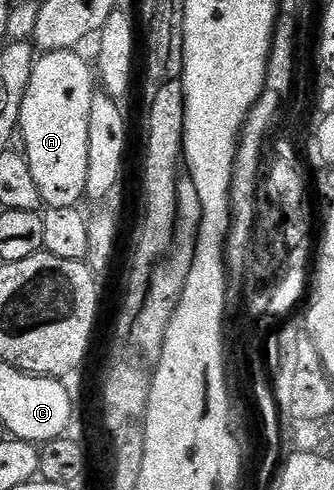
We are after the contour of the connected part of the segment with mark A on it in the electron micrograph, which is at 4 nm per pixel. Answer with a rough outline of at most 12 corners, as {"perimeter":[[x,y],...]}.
{"perimeter":[[43,52],[18,135],[45,208],[86,194],[94,71]]}

